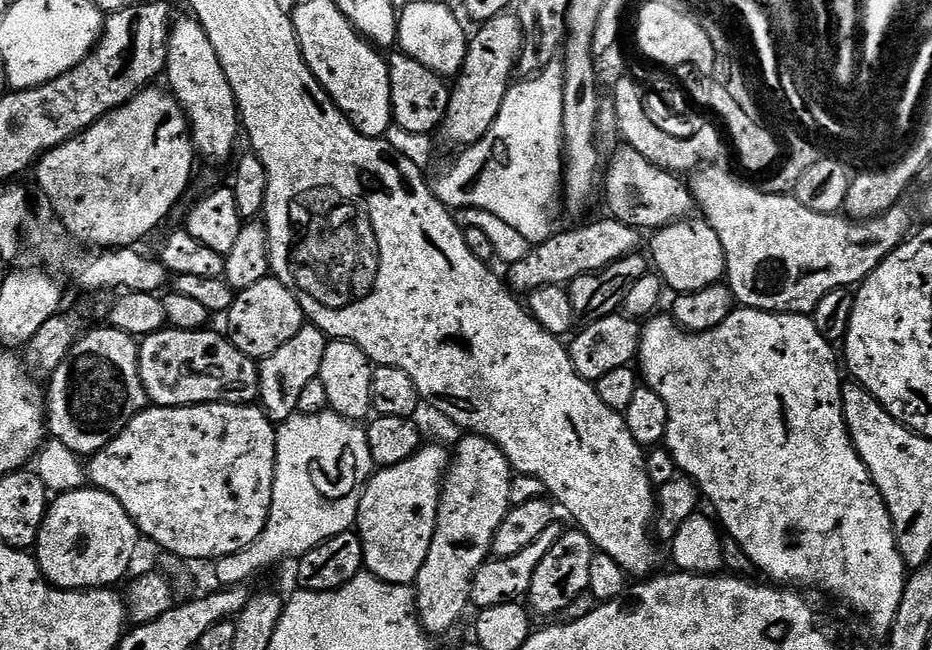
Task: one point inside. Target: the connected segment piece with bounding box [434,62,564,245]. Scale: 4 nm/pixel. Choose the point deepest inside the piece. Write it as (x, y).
(515, 170)

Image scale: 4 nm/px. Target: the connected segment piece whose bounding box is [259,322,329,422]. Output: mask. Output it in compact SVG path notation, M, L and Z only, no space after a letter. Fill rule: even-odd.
M308 322L286 346L278 346L274 354L265 356L259 361L260 366L260 398L259 403L265 412L268 413L269 420L281 422L295 417L298 413L298 397L302 395L302 390L310 382L317 380L322 366L322 354L326 354L326 346L329 337L324 335L321 328Z

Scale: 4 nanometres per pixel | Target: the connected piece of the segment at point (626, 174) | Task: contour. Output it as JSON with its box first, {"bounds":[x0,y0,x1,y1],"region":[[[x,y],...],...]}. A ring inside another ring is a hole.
{"bounds":[606,146,694,230],"region":[[[620,146],[620,149],[612,156],[612,165],[607,165],[606,176],[608,172],[608,208],[611,219],[618,222],[626,222],[632,228],[641,230],[655,230],[665,228],[671,224],[678,223],[679,220],[689,219],[694,212],[694,201],[692,199],[692,189],[687,183],[684,184],[679,175],[674,172],[667,172],[642,158],[638,150],[627,146]]]}

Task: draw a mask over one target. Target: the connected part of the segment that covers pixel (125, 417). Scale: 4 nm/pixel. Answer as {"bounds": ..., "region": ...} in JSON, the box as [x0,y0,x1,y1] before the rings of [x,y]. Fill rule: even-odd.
{"bounds":[46,326,150,458],"region":[[[104,326],[104,328],[94,329],[93,332],[85,331],[83,335],[81,335],[80,339],[77,340],[76,345],[66,354],[66,358],[58,366],[58,370],[50,377],[46,384],[46,428],[55,440],[62,442],[70,451],[75,452],[77,456],[81,458],[90,458],[95,452],[106,447],[137,414],[149,407],[150,401],[146,394],[146,390],[142,386],[142,378],[140,377],[140,371],[138,370],[139,353],[140,350],[137,337],[118,328]]]}

